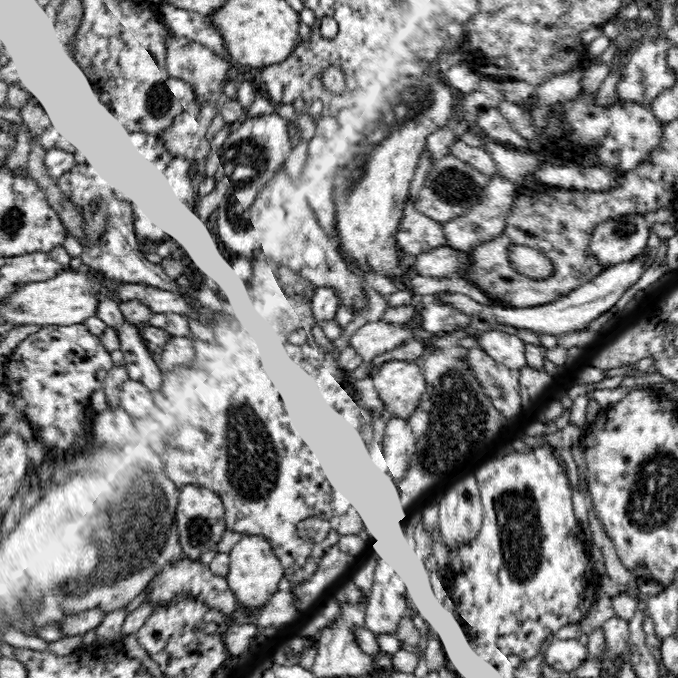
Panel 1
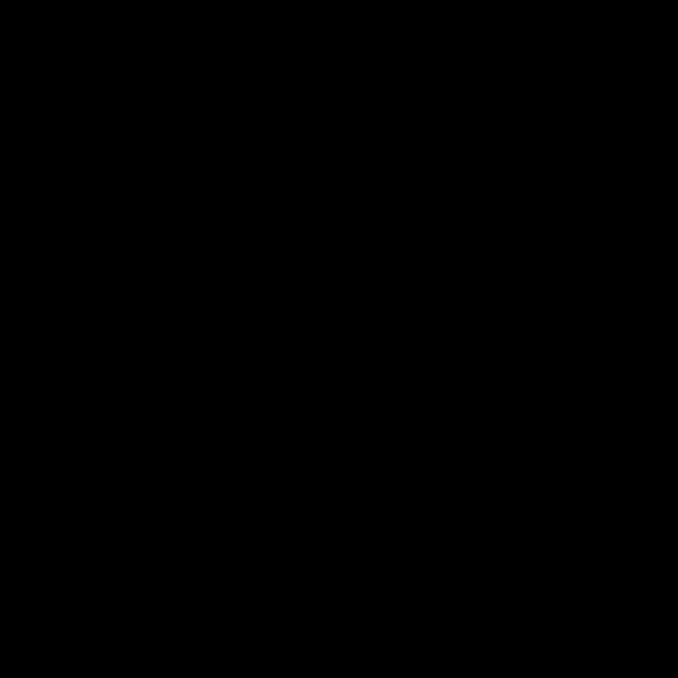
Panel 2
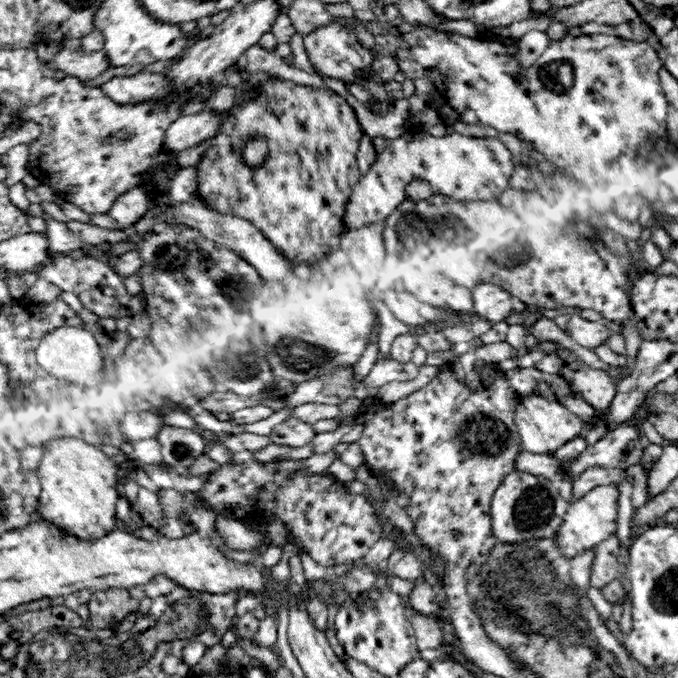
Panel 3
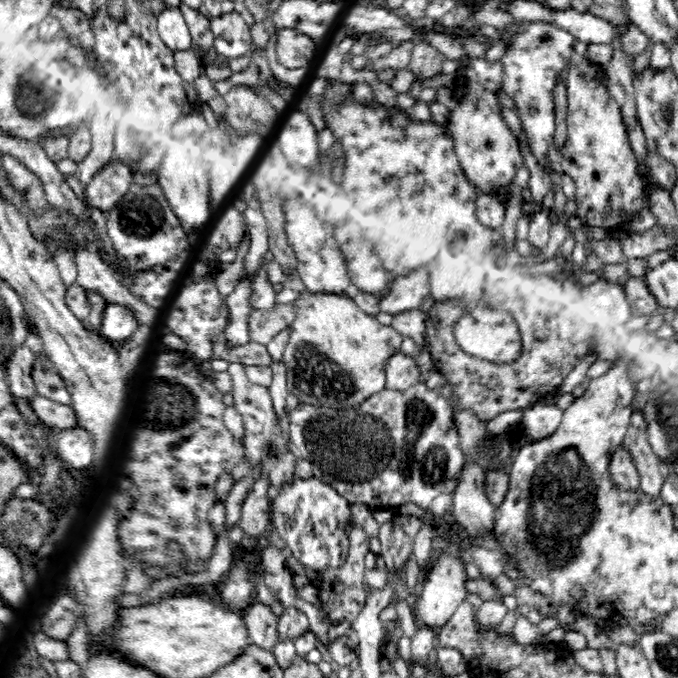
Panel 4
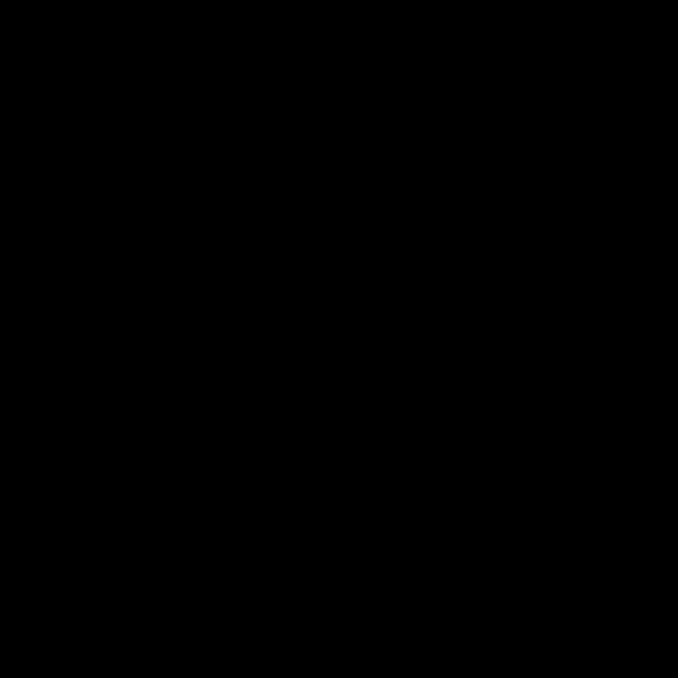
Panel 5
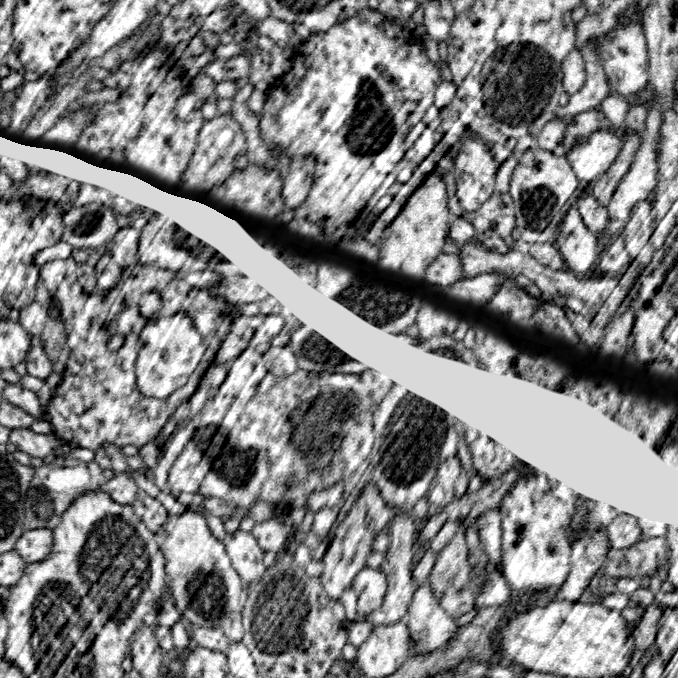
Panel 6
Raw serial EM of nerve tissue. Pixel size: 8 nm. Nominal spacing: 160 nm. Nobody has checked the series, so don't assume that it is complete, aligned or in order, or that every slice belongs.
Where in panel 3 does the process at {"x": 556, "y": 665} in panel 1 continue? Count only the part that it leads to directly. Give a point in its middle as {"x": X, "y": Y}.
{"x": 675, "y": 50}

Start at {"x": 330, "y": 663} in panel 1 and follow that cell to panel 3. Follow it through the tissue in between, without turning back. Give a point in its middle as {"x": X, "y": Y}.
{"x": 542, "y": 258}

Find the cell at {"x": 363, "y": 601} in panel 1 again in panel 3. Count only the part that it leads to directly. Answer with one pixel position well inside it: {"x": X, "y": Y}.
{"x": 591, "y": 334}

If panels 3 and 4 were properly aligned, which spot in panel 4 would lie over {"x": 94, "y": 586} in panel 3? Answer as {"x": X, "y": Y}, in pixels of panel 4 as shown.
{"x": 89, "y": 636}

